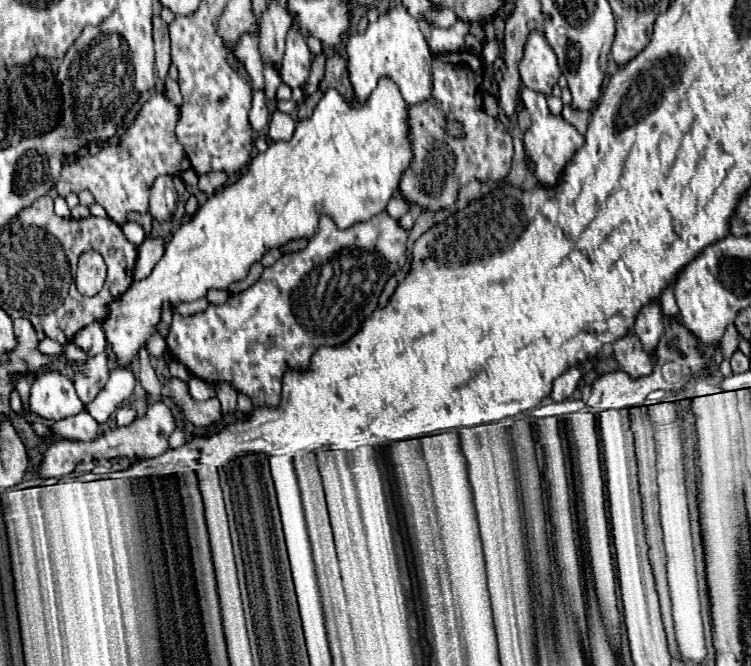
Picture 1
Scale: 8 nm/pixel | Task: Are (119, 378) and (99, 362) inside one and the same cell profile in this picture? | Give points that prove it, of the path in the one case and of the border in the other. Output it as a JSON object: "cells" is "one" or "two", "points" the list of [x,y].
{"cells":"two","points":[[87,407],[95,400],[95,397],[97,397],[97,395],[104,388],[104,384],[109,380],[110,370],[112,367]]}

